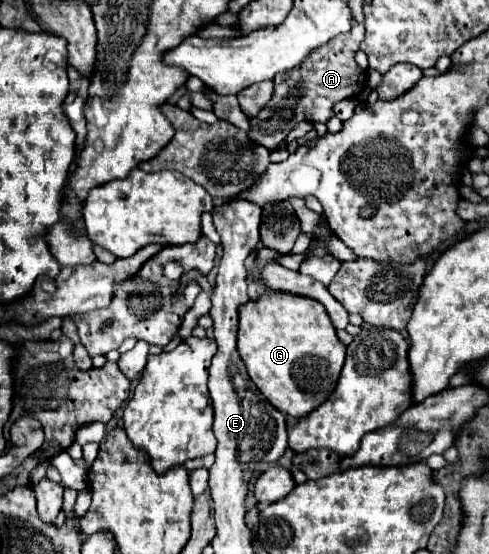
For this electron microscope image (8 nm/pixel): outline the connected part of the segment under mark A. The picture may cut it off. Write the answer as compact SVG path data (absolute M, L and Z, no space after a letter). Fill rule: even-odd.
M352 23L352 29L346 33L346 35L338 35L334 39L330 39L326 45L314 49L298 67L290 69L290 71L284 71L284 73L278 73L274 77L274 99L270 101L270 107L264 107L254 119L250 119L250 141L256 143L256 145L262 145L266 147L268 151L274 151L278 149L278 145L288 137L288 133L292 131L292 127L298 123L298 121L322 121L326 123L334 113L332 113L332 105L336 101L342 101L342 99L352 99L356 95L360 95L360 91L366 89L366 71L362 71L356 61L354 61L354 53L358 51L360 43L364 39L364 25L362 23Z

